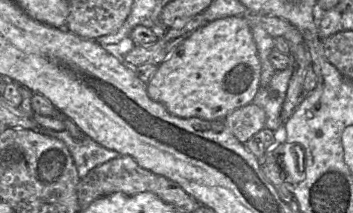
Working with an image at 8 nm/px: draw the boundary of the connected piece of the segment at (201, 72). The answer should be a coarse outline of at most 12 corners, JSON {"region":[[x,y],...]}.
{"region":[[244,16],[208,22],[164,60],[148,96],[224,120],[261,63]]}

